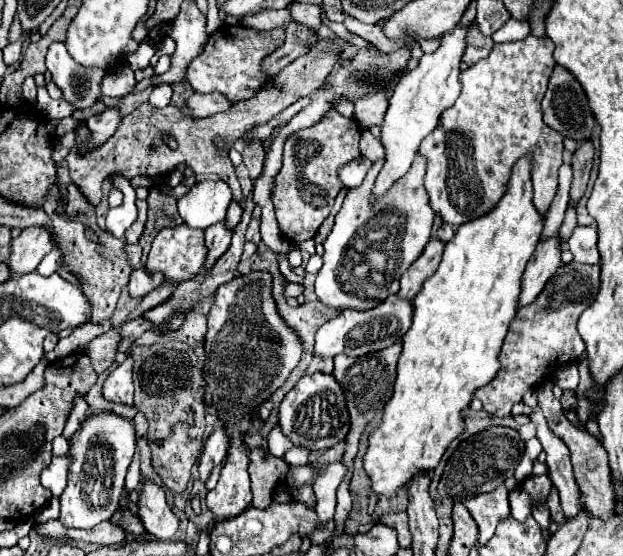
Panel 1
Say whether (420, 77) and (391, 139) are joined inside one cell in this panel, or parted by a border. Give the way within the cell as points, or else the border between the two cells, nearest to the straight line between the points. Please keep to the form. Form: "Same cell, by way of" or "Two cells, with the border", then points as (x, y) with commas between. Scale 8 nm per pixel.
Same cell, by way of (401, 106)

